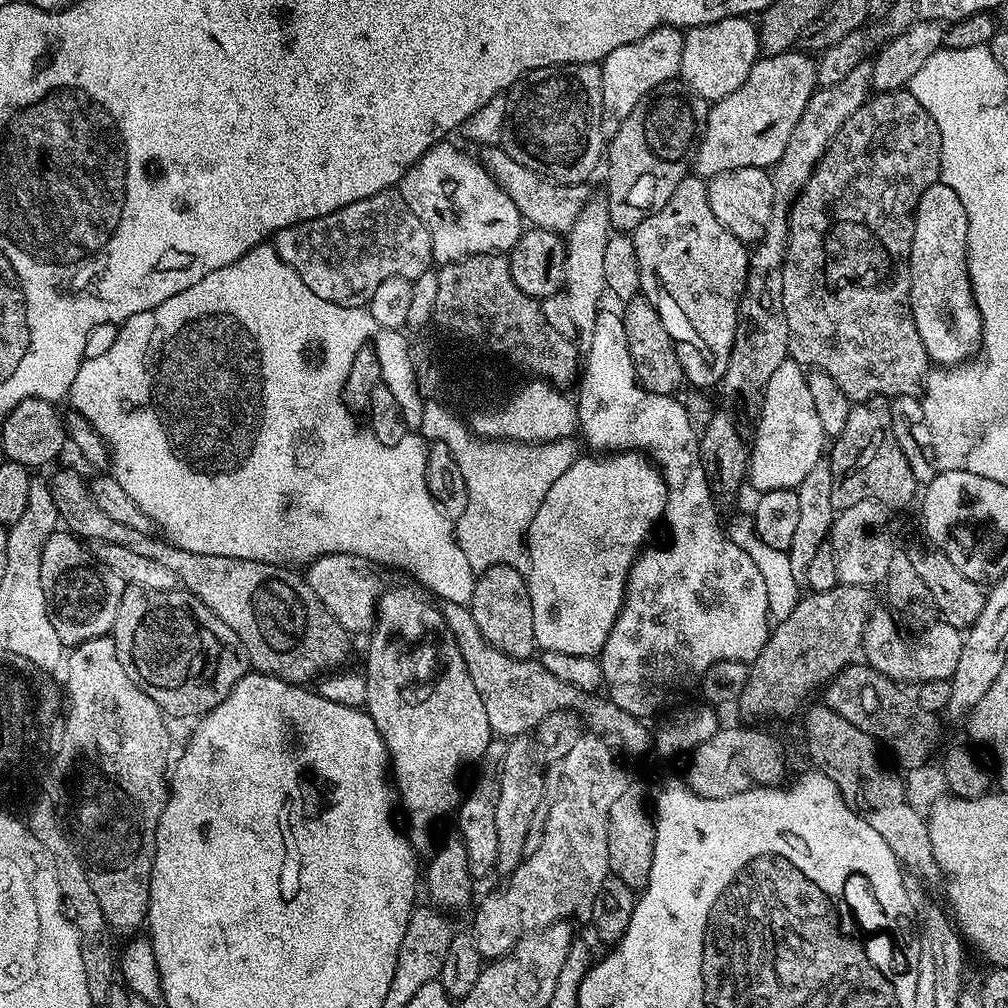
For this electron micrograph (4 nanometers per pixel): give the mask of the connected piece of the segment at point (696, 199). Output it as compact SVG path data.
M689 174L684 177L683 182L678 186L678 190L674 190L674 194L670 194L670 202L666 202L666 206L662 206L662 210L658 210L653 214L650 218L646 218L644 221L642 221L641 224L638 225L637 228L634 229L634 235L632 236L632 241L634 242L634 246L636 247L636 253L638 254L638 270L640 271L640 290L643 295L647 296L649 300L652 301L652 304L654 307L658 310L658 314L662 318L662 326L666 326L666 330L670 334L670 338L680 346L683 346L685 344L688 348L693 348L694 351L697 352L698 355L700 355L700 360L702 363L705 364L705 368L691 368L689 367L686 372L686 380L687 383L690 385L693 384L693 389L696 390L708 390L704 388L708 388L711 386L719 385L720 379L723 378L723 376L726 374L726 366L730 362L730 354L732 353L732 347L734 346L734 334L736 333L736 323L738 322L738 310L740 309L740 296L744 292L744 279L748 277L748 258L750 255L749 249L746 247L745 241L742 241L738 239L737 236L734 234L730 234L730 230L726 230L726 226L722 226L722 222L718 222L718 218L714 218L714 214L710 210L710 202L708 201L708 185L705 183L701 177L695 175L695 174Z

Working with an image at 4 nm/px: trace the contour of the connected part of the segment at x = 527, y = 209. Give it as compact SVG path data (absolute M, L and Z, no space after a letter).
M488 146L481 152L484 153L479 153L480 163L496 179L498 186L510 194L514 206L518 206L521 216L529 225L561 234L571 232L578 214L582 214L590 199L587 183L559 184L557 180L539 176L534 170L526 170L526 166L518 166L518 162L514 162L514 158L510 158L502 146Z

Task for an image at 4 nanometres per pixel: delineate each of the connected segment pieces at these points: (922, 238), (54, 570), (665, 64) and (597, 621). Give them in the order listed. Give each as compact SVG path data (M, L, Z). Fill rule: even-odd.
M942 182L930 186L918 202L908 265L912 275L912 317L916 319L918 334L922 338L922 346L926 346L929 361L936 366L951 366L973 359L984 342L984 331L968 277L968 219L966 210L962 210L962 202L958 202L958 194Z
M57 530L50 534L50 538L46 538L46 546L42 546L42 594L46 594L50 622L54 622L54 630L58 630L61 645L75 646L90 638L109 635L125 587L124 579L114 570L107 568L83 539L67 530Z
M668 24L650 30L642 38L634 42L617 44L610 54L600 64L602 70L602 102L604 103L604 130L605 133L615 132L617 122L626 118L638 102L650 90L654 90L660 84L675 81L680 74L682 66L682 46L684 45L684 32L679 28L671 28ZM613 116L613 120L612 120Z
M639 452L587 454L577 457L566 473L550 486L526 537L528 593L534 610L537 649L558 654L595 657L603 648L624 604L624 588L636 557L649 543L652 527L661 523L668 487L659 468Z

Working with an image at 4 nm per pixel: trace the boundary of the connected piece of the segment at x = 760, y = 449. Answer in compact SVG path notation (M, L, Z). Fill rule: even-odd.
M791 358L784 360L774 374L770 374L770 382L766 382L762 393L764 406L760 410L760 422L756 430L756 441L750 444L750 455L748 458L747 483L756 487L757 493L769 492L770 490L782 490L783 488L796 489L814 470L816 464L821 463L823 454L826 452L826 437L822 430L822 421L818 418L818 409L814 407L814 398L810 395L810 386L805 369L798 361Z

